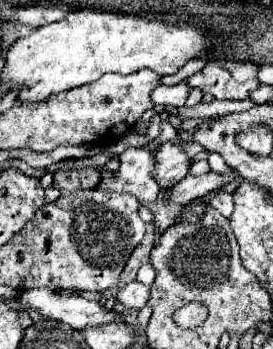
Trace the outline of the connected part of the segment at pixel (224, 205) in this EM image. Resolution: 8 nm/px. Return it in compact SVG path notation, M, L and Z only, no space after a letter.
M222 190L222 192L218 192L212 200L210 200L210 206L212 208L216 208L222 216L226 216L226 218L230 218L230 214L232 214L232 210L234 210L234 202L232 202L232 194L230 192L226 192L226 190Z

